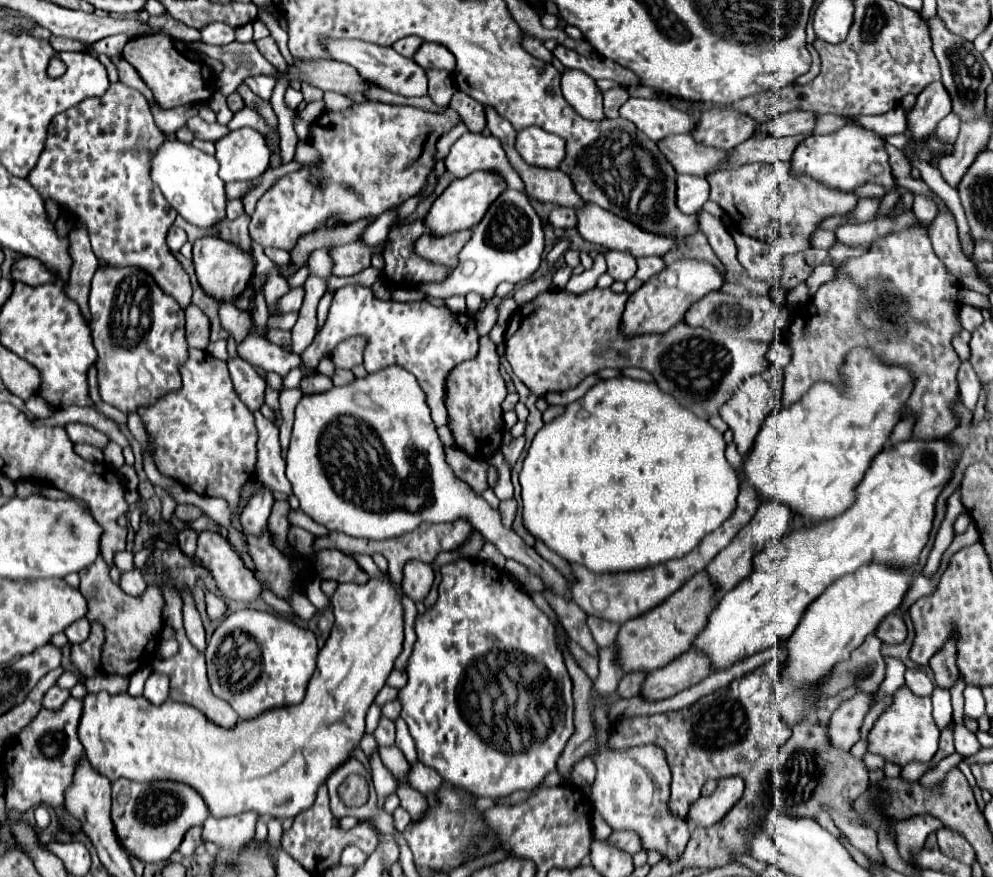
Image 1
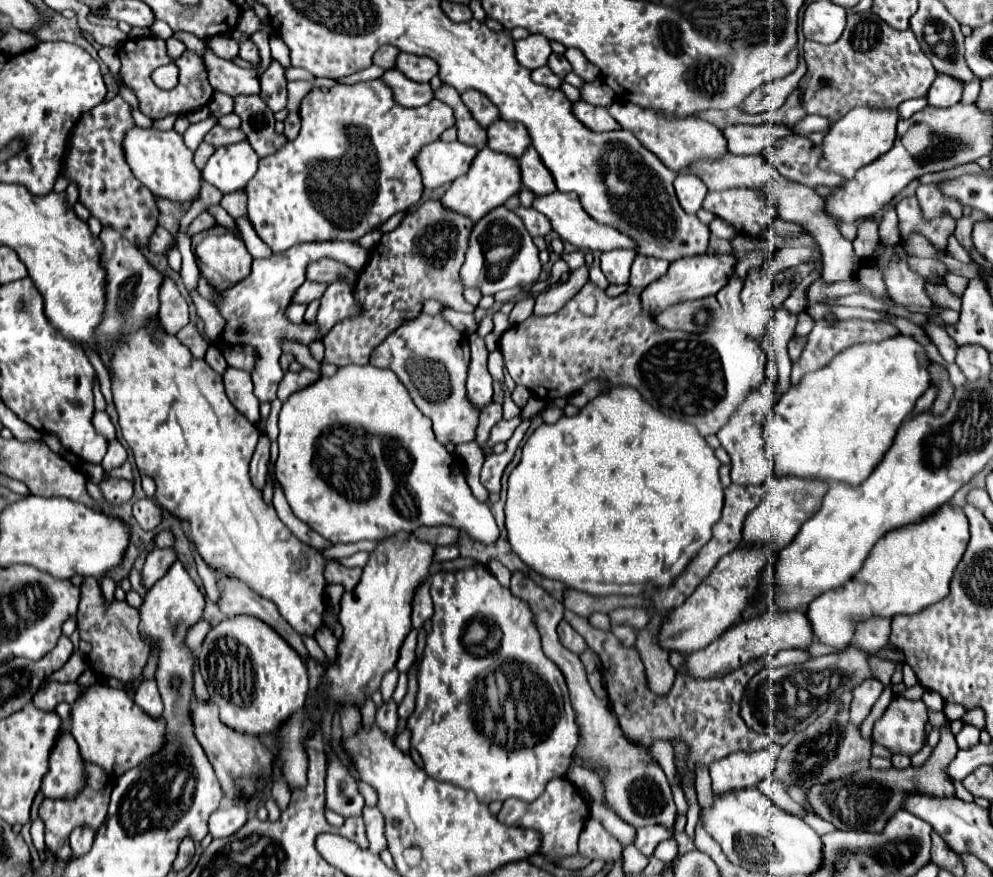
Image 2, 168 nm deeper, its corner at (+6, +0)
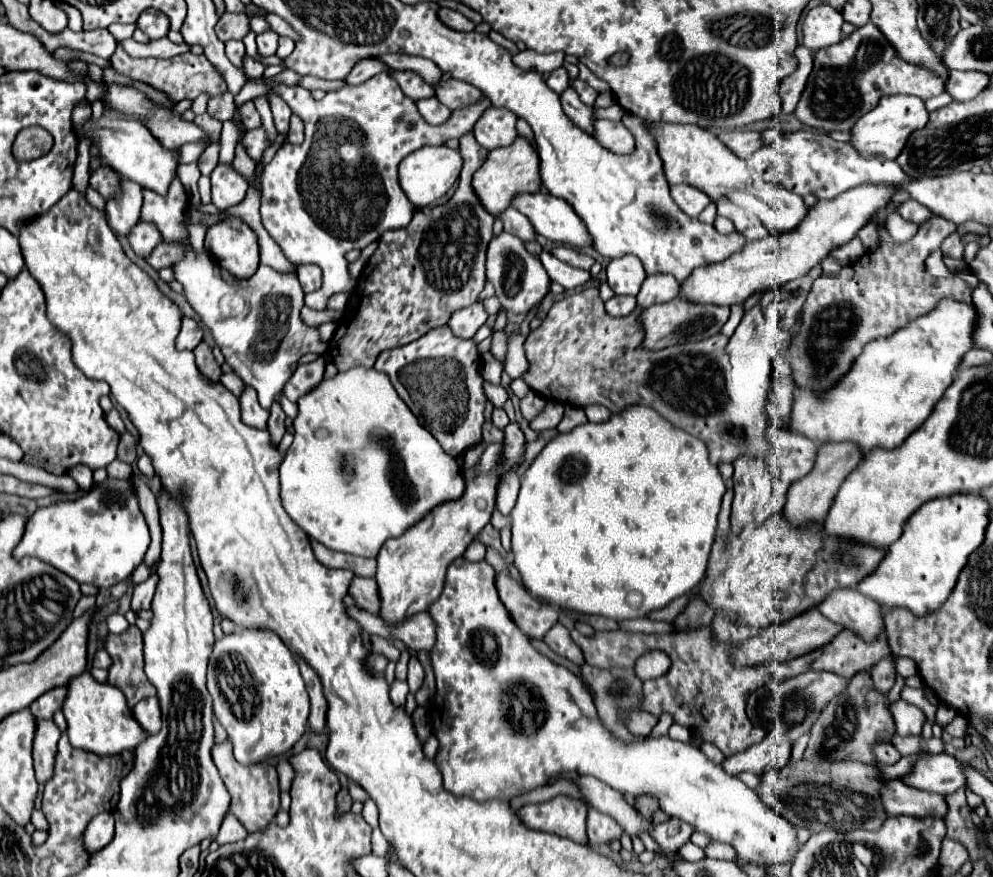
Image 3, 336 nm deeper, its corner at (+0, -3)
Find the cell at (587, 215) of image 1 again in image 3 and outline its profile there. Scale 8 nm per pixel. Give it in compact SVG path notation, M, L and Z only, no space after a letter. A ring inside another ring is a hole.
M519 193L515 199L511 199L511 207L527 215L537 235L553 243L571 247L591 245L585 223L575 215L573 207L559 197L549 193Z

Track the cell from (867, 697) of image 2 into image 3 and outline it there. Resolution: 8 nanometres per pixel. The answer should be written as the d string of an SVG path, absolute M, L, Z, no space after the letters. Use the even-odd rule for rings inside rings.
M889 653L879 663L875 663L871 667L871 677L873 677L875 687L881 689L883 693L887 693L893 687L895 677L897 677L897 671L895 671L895 655Z

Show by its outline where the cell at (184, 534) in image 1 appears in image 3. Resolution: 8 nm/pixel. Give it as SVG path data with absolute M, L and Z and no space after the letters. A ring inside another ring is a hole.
M151 575L147 581L143 581L141 585L135 587L133 591L133 599L131 599L131 611L137 613L141 609L151 609L151 599L157 587L157 575Z

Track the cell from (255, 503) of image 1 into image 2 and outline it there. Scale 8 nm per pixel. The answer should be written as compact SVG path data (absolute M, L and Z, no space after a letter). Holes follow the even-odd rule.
M261 434L257 450L251 460L251 470L249 470L251 482L257 490L263 490L267 484L267 462L269 462L269 438L265 434Z

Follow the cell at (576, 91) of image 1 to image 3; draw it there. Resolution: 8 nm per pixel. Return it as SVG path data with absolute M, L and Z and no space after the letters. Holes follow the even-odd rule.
M597 119L595 121L595 139L605 149L609 149L611 153L617 153L617 155L629 155L631 151L635 151L635 139L623 123Z

